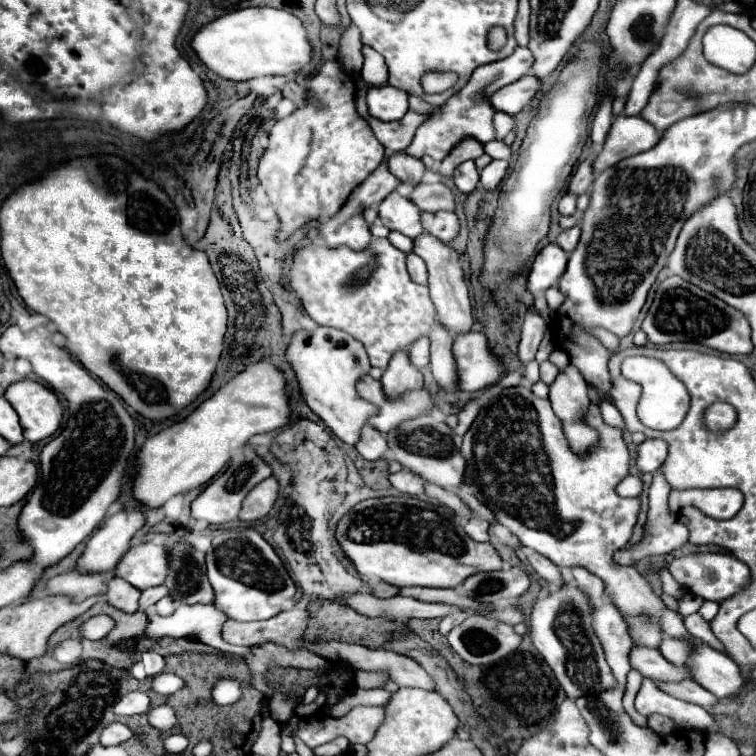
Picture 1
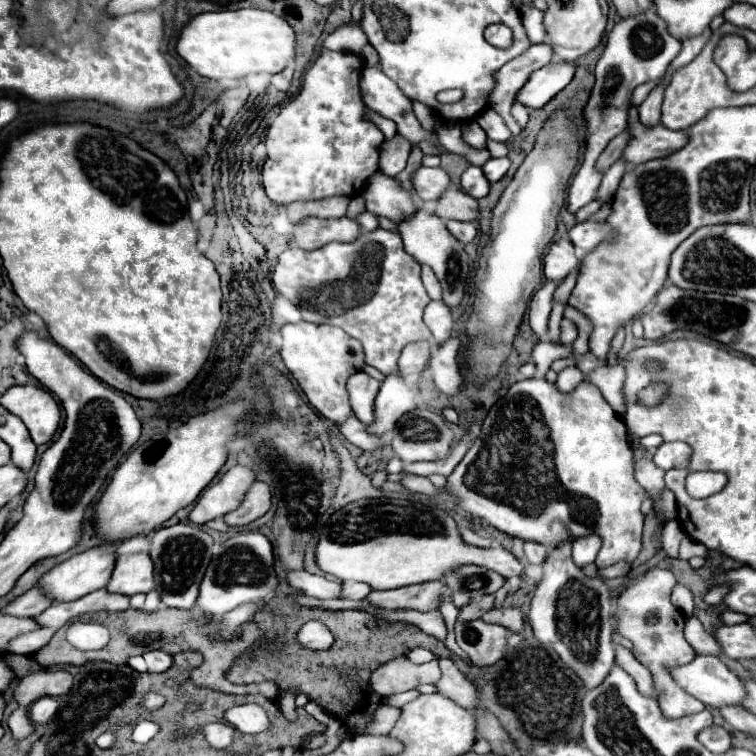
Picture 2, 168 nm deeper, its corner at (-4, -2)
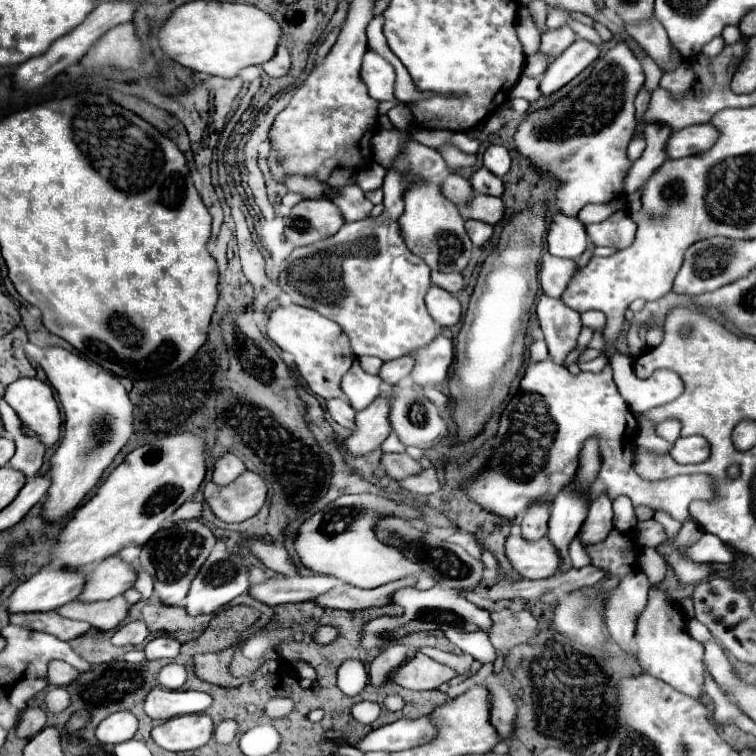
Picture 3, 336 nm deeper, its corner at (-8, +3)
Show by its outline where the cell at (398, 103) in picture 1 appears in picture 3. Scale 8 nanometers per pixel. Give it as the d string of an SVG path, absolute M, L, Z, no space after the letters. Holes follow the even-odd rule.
M373 50L365 52L363 66L361 66L361 80L367 84L369 94L375 100L393 100L393 84L395 84L395 70L393 66Z

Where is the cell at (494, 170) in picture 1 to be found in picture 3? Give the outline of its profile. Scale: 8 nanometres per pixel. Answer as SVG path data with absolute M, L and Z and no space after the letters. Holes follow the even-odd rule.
M489 146L483 154L483 164L487 170L491 170L495 176L503 176L509 170L511 158L505 146Z

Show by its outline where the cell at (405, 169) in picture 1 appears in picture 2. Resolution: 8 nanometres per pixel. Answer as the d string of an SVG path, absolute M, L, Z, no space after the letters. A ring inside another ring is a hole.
M419 167L411 175L411 185L419 199L435 201L449 187L449 175L439 167Z

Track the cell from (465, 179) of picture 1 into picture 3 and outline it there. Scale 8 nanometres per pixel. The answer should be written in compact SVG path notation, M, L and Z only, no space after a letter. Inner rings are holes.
M481 168L473 174L471 178L473 190L477 194L489 194L489 196L501 196L503 194L503 182L499 176L491 176L491 172L487 172L487 168Z

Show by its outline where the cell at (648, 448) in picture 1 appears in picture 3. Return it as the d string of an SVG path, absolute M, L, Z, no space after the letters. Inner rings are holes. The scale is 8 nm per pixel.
M687 436L679 438L669 454L679 464L699 464L711 456L711 446L703 436Z

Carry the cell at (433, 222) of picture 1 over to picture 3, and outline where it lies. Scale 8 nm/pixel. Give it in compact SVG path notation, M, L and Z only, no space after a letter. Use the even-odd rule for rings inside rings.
M467 220L465 230L467 230L473 246L477 246L477 248L483 248L493 238L493 232L495 232L491 224L485 224L479 220Z

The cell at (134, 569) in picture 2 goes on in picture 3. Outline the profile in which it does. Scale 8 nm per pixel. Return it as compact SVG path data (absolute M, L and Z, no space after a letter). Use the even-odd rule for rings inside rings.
M111 556L85 572L85 588L75 600L95 602L95 600L115 598L127 592L133 586L135 578L137 572L131 564L123 562L117 556Z

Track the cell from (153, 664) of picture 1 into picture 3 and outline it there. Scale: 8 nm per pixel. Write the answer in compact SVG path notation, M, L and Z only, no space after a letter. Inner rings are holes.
M165 636L165 638L155 638L151 642L147 642L145 646L145 656L147 660L173 660L177 658L179 654L179 648L181 648L181 642L175 640L173 636Z

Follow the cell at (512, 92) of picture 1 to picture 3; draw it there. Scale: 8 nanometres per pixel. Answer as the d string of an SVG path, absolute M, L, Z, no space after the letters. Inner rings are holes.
M575 40L561 56L553 58L553 62L549 64L549 68L539 84L541 94L545 94L545 96L553 94L555 90L559 90L567 82L571 82L593 60L597 60L599 54L601 54L599 46L595 46L587 40Z

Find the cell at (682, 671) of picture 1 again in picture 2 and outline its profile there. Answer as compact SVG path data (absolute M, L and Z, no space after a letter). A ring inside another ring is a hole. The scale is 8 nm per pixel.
M697 655L691 663L673 667L669 673L681 689L707 707L741 705L745 697L739 677L715 655Z

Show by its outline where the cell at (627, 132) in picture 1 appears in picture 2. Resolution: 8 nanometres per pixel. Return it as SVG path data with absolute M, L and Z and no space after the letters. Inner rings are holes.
M635 107L629 109L627 129L631 131L631 139L625 145L621 159L633 165L647 163L657 157L665 157L687 143L685 131L671 131L671 129L665 129L663 125L655 125L655 127L643 125L637 117Z

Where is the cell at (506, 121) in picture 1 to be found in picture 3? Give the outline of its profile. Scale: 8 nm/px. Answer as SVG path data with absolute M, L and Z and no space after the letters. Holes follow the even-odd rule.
M521 76L519 82L515 84L511 96L521 96L521 98L527 98L529 102L535 102L541 96L541 92L539 92L539 80L529 78L529 76Z

